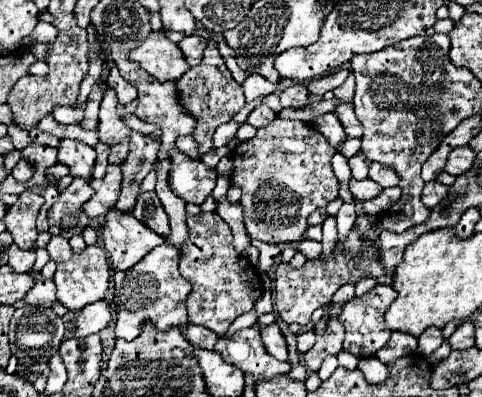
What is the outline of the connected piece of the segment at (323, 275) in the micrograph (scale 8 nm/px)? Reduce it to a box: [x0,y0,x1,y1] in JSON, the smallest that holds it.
[274,227,392,325]

